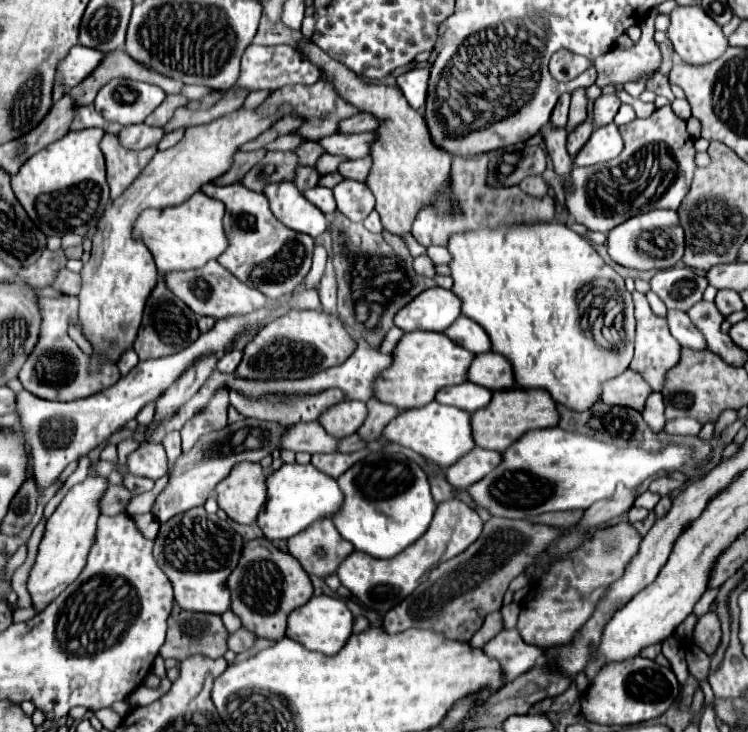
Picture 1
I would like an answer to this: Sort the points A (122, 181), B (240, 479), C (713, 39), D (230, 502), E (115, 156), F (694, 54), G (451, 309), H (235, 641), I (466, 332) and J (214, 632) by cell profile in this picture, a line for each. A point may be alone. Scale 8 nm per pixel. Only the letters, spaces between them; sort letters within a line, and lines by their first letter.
A E
B D
C F
G
H
I
J

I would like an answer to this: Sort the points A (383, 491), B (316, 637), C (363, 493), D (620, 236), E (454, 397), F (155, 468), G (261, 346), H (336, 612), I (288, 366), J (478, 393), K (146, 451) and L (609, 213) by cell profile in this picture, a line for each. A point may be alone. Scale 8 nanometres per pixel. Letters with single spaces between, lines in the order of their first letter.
A C
B H
D
E J
F K
G I
L

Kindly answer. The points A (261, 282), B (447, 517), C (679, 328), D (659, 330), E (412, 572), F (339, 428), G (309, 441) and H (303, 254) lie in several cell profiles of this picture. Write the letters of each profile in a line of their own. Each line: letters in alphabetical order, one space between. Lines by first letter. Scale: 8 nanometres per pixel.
A H
B E
C
D
F
G

